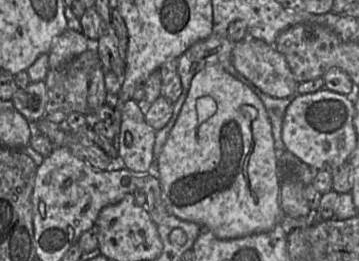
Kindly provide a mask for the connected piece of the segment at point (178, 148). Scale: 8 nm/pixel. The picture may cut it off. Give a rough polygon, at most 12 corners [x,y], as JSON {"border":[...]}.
{"border":[[219,64],[158,159],[169,214],[220,239],[286,216],[271,121]]}

